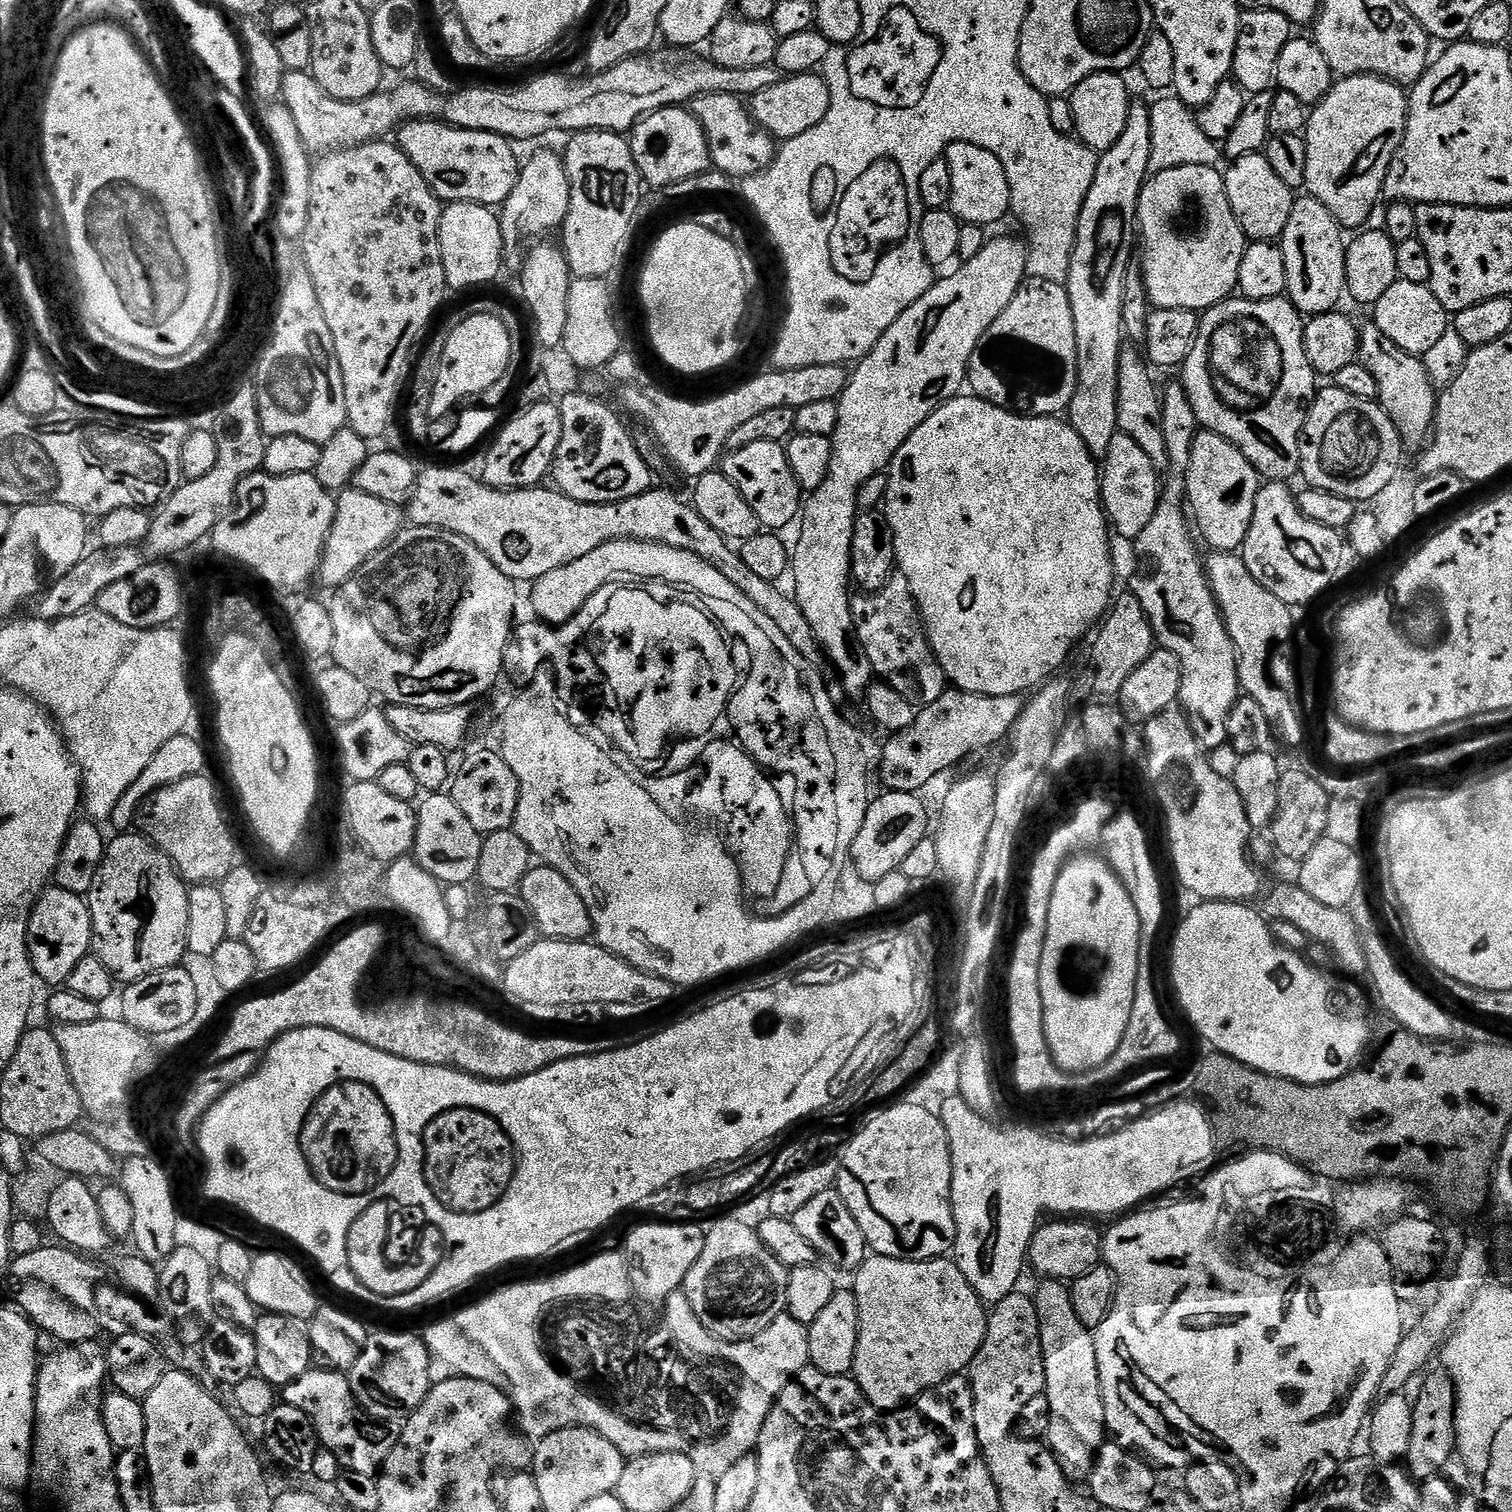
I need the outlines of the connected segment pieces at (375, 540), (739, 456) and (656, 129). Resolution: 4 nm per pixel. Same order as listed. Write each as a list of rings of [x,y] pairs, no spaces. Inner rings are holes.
[[[354,486],[341,491],[336,496],[336,517],[324,547],[324,559],[320,561],[318,580],[328,590],[342,587],[371,556],[378,554],[378,550],[385,548],[401,532],[405,520],[405,513],[397,505],[382,502],[382,498],[362,494]]]
[[[753,442],[750,446],[742,446],[742,450],[728,452],[722,460],[722,470],[734,486],[738,486],[738,491],[742,493],[742,498],[750,502],[754,509],[754,514],[758,514],[761,525],[768,530],[780,530],[787,524],[795,525],[802,512],[802,489],[798,478],[794,478],[794,470],[790,470],[790,462],[786,458],[786,447],[781,442]]]
[[[684,106],[660,108],[657,112],[649,112],[632,129],[630,143],[634,162],[638,166],[643,183],[657,190],[702,175],[709,171],[712,162],[706,134],[696,115]]]

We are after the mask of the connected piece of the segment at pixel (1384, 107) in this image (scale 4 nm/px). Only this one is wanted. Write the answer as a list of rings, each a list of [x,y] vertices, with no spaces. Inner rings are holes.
[[[1345,76],[1337,79],[1332,88],[1311,109],[1308,127],[1303,133],[1306,142],[1306,178],[1304,188],[1307,195],[1318,198],[1341,226],[1341,229],[1360,230],[1372,216],[1376,203],[1381,203],[1386,170],[1390,170],[1392,155],[1404,137],[1408,121],[1408,96],[1401,85],[1381,76]]]

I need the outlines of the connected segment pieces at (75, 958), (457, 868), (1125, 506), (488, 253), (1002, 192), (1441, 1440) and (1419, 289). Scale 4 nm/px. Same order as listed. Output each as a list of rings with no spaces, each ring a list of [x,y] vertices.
[[[55,886],[45,888],[28,923],[28,957],[37,981],[56,984],[52,986],[67,985],[70,974],[74,974],[74,966],[91,952],[92,915],[87,899]]]
[[[428,794],[419,801],[416,808],[414,858],[441,885],[468,884],[475,881],[483,845],[484,836],[474,830],[474,826],[470,826],[470,821],[464,817],[462,810],[458,810],[451,795]]]
[[[1117,431],[1103,454],[1100,473],[1100,498],[1104,501],[1104,514],[1111,531],[1117,536],[1136,541],[1138,534],[1150,526],[1150,518],[1154,518],[1154,510],[1158,510],[1160,505],[1161,491],[1162,476],[1154,462],[1150,462],[1149,456],[1138,447],[1134,438]]]
[[[452,202],[440,214],[440,249],[449,289],[480,288],[504,268],[500,217],[487,204]]]
[[[954,142],[948,147],[946,159],[953,177],[953,189],[949,211],[961,220],[961,223],[976,224],[989,227],[1000,221],[1011,211],[1009,202],[1009,180],[1006,170],[1002,170],[1002,162],[990,150],[982,150],[982,146],[974,146],[970,142]]]
[[[1437,1370],[1414,1396],[1412,1405],[1414,1430],[1410,1434],[1410,1450],[1406,1457],[1406,1468],[1413,1480],[1423,1482],[1441,1475],[1451,1462],[1456,1451],[1456,1386],[1447,1372]]]
[[[1398,279],[1382,298],[1374,305],[1374,323],[1390,342],[1394,342],[1396,348],[1401,348],[1404,352],[1409,352],[1412,356],[1423,357],[1430,348],[1435,345],[1438,338],[1450,329],[1450,314],[1434,298],[1431,288],[1427,284],[1418,282],[1406,282]]]

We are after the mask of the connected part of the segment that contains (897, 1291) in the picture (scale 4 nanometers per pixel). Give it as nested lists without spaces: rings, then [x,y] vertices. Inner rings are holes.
[[[872,1254],[861,1262],[859,1268],[855,1269],[854,1276],[856,1276],[854,1291],[856,1294],[856,1301],[858,1302],[858,1322],[861,1327],[858,1330],[854,1378],[858,1382],[860,1389],[866,1394],[866,1398],[876,1408],[886,1412],[895,1412],[905,1406],[911,1405],[916,1397],[921,1396],[926,1390],[930,1390],[934,1386],[946,1382],[951,1376],[961,1375],[961,1373],[967,1369],[968,1365],[971,1364],[974,1354],[978,1354],[978,1350],[986,1338],[990,1312],[978,1298],[978,1294],[974,1294],[970,1282],[966,1282],[966,1278],[962,1274],[962,1270],[959,1266],[956,1265],[955,1259],[899,1260],[898,1258]]]

